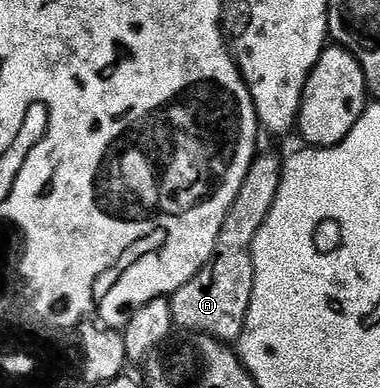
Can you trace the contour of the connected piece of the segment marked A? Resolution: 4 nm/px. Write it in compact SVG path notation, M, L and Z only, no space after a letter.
M259 151L250 164L248 174L244 174L244 182L240 186L240 194L232 202L228 214L224 218L224 226L220 226L220 234L216 238L214 253L211 254L209 262L199 270L180 290L176 290L169 297L170 316L175 325L186 334L201 334L210 336L213 340L223 342L237 341L242 334L242 327L248 314L248 306L252 298L252 286L254 285L254 239L268 214L272 210L272 202L278 193L278 186L282 181L283 157L274 152Z

